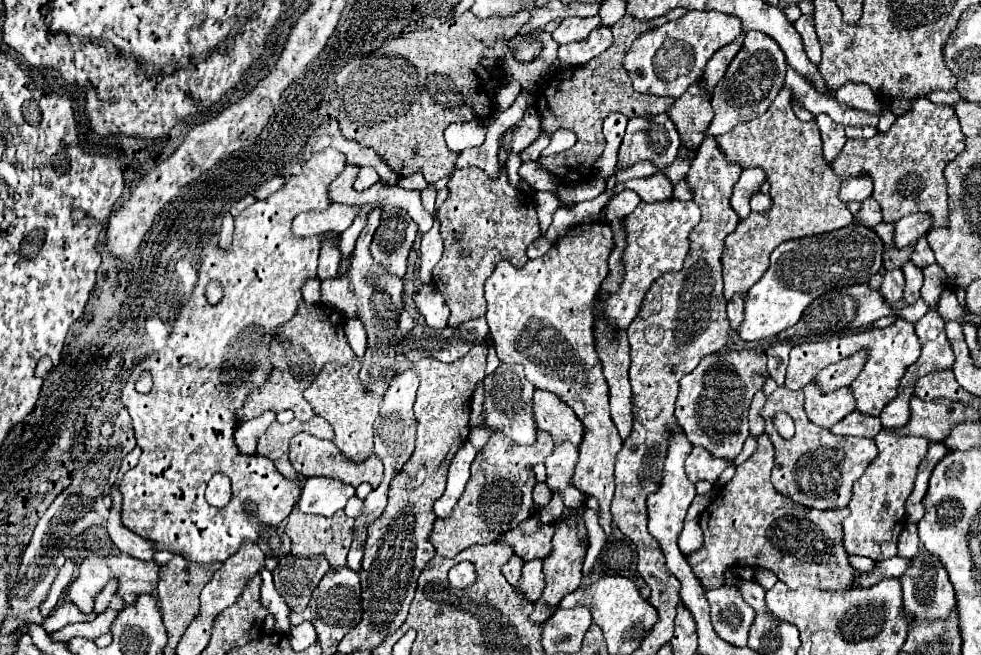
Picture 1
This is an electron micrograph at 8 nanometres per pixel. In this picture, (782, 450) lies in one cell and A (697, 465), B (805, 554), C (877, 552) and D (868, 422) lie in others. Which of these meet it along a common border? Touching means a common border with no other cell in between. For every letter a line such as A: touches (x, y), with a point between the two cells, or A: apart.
A: apart
B: touches (788, 496)
C: touches (864, 470)
D: touches (850, 435)

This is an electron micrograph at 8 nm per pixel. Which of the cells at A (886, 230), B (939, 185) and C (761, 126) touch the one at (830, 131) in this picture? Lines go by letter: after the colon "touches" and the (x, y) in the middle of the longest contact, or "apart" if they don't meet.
A: apart
B: touches (839, 151)
C: touches (822, 142)

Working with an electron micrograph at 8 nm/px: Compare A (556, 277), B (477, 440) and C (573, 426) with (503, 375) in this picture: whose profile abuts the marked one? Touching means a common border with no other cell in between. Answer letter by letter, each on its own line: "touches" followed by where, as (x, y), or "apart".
A: touches (524, 371)
B: touches (485, 429)
C: touches (533, 411)

